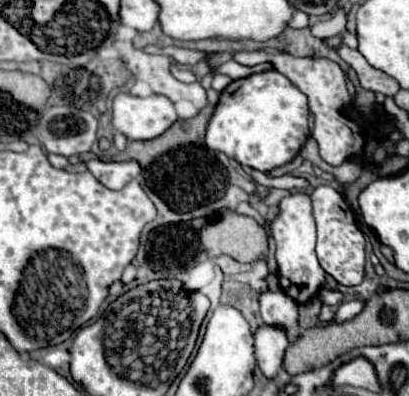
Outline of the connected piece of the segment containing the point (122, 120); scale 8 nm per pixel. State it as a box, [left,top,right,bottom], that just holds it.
[113,93,177,141]

